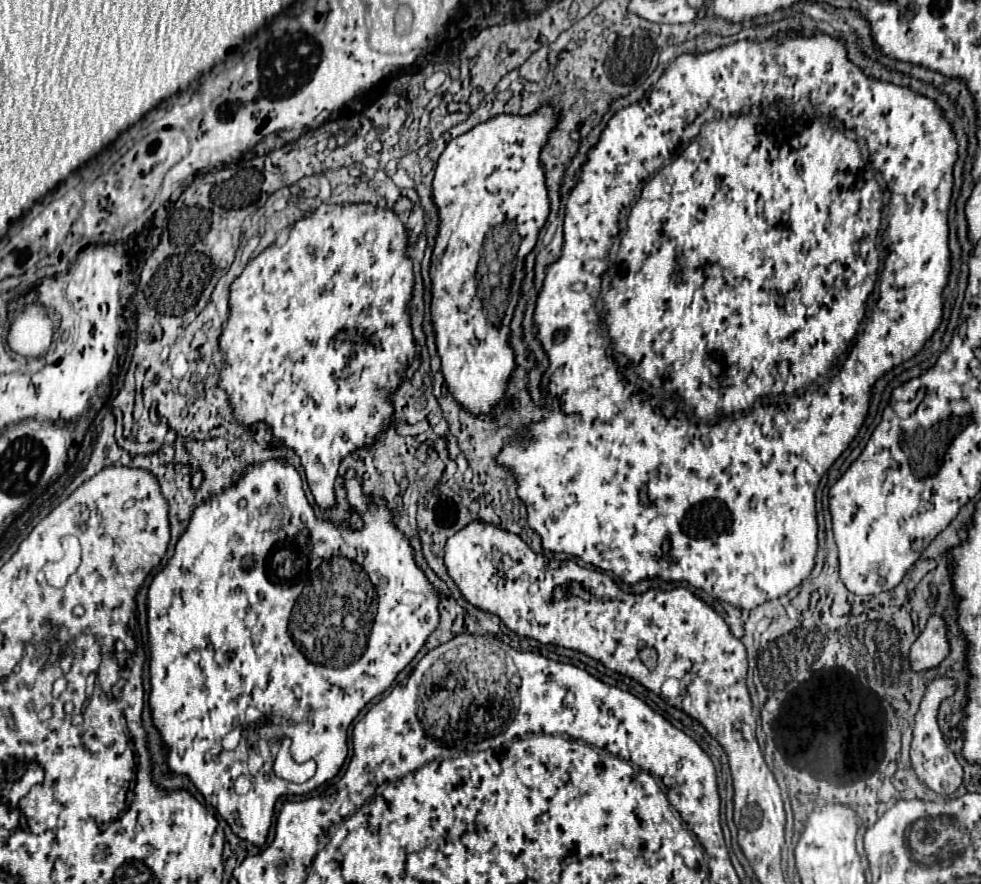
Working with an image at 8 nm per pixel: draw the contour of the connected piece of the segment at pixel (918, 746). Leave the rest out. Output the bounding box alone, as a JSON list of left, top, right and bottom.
[910,679,962,795]

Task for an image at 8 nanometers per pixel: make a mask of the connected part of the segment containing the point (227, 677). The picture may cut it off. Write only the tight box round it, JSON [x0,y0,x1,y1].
[148,459,440,847]

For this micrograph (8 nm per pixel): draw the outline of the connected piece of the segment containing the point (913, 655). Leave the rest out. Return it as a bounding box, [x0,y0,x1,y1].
[910,613,950,671]

